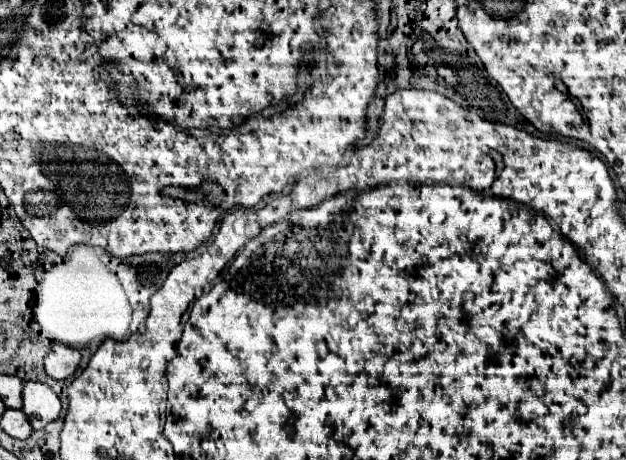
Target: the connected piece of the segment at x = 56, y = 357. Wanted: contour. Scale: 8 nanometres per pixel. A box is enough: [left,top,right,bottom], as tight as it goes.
[44,344,80,380]

